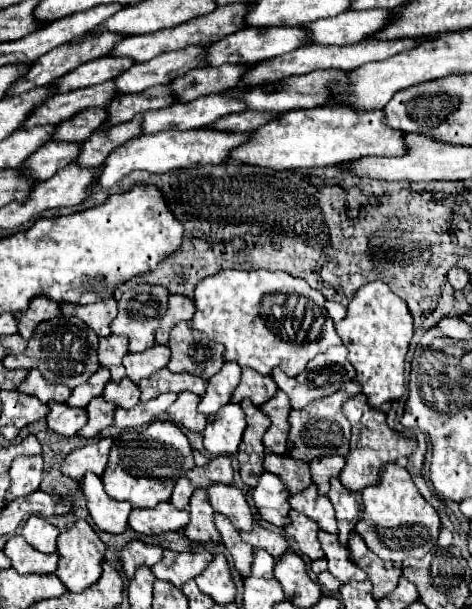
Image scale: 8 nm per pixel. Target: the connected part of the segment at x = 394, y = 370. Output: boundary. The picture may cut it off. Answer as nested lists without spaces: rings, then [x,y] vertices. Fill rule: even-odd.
[[[380,280],[362,286],[354,294],[346,318],[336,324],[336,332],[348,348],[348,360],[356,368],[356,382],[362,384],[368,404],[380,408],[388,402],[400,400],[406,390],[404,358],[412,338],[412,316],[402,298]]]

